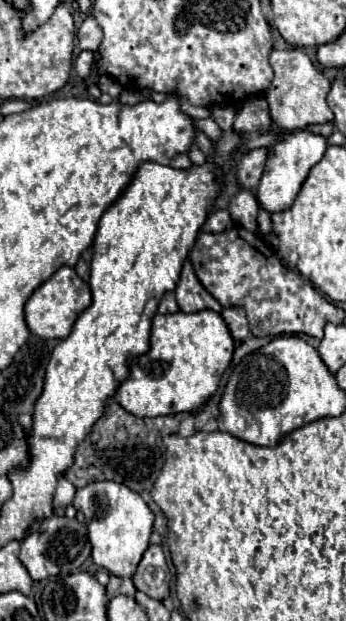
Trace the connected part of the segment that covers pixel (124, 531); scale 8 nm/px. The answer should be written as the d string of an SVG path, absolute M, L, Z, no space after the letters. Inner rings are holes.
M92 482L76 492L72 502L84 516L88 538L92 544L92 560L96 566L106 568L110 574L120 578L134 576L134 568L148 548L154 514L146 502L124 484L116 482Z

